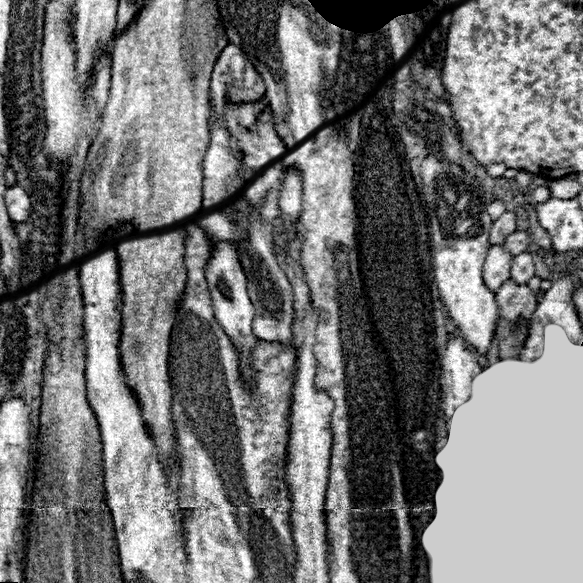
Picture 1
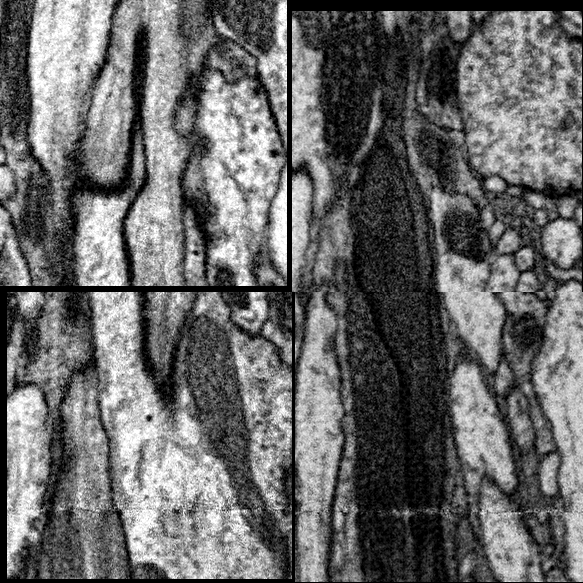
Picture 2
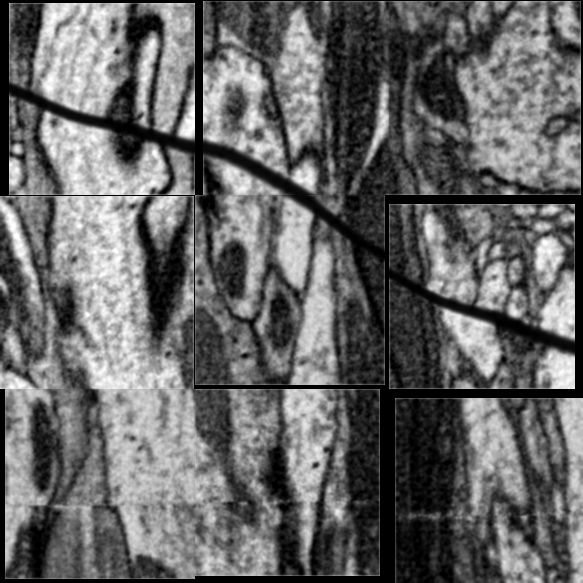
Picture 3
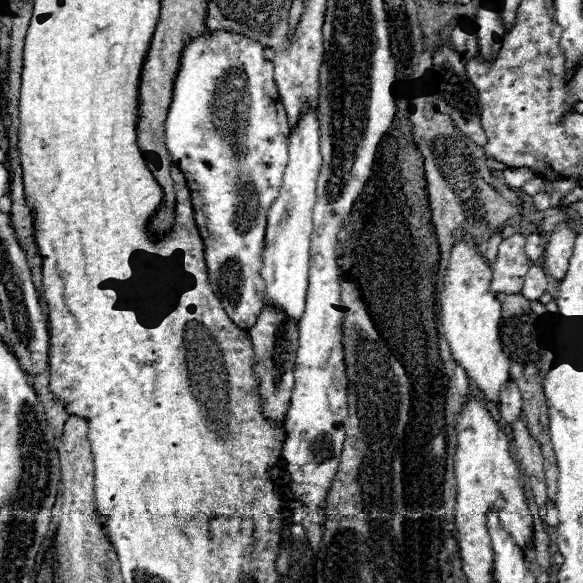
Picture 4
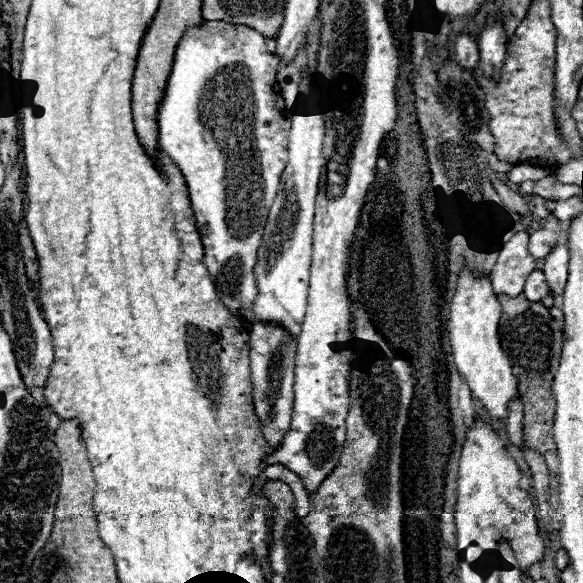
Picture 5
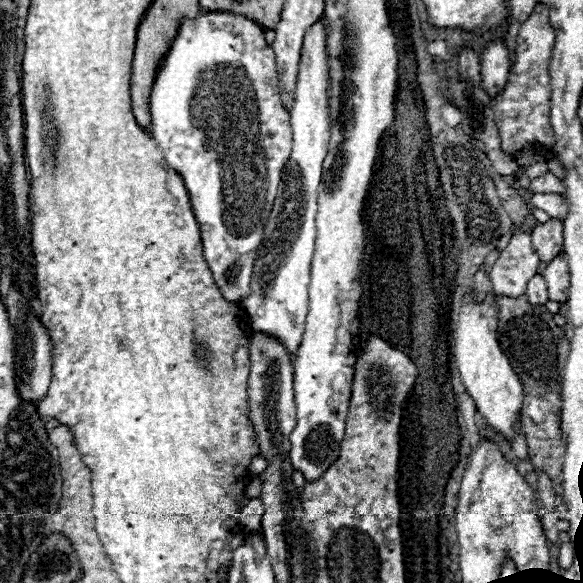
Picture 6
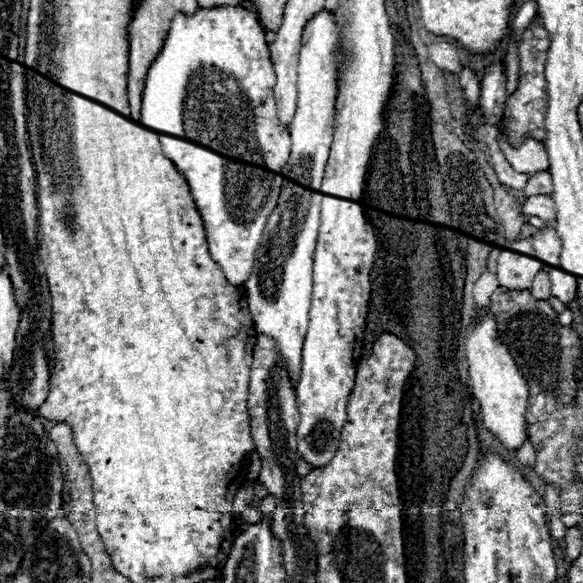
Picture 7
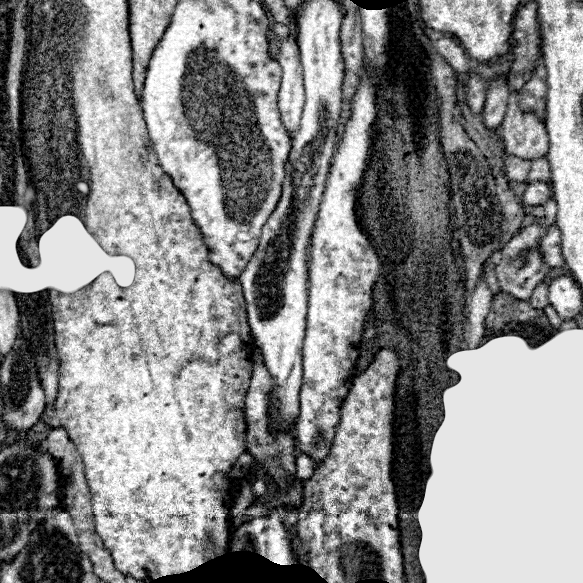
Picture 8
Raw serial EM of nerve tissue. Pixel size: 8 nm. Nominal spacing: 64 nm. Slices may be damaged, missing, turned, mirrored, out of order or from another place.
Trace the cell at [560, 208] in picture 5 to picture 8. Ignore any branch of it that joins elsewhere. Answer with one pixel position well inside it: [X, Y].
[536, 195]

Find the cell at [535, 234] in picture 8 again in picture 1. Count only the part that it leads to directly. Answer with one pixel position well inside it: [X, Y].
[497, 270]

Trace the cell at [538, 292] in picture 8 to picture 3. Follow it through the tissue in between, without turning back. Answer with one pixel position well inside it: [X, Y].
[518, 305]

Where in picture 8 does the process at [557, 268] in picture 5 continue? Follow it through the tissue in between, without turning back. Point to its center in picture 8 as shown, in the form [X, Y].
[564, 295]

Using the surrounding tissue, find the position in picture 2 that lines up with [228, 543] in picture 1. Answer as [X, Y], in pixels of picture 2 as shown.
[238, 544]

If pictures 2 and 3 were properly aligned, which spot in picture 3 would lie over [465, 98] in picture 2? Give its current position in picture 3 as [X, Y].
[460, 97]

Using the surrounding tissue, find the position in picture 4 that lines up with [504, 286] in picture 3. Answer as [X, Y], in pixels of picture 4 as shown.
[518, 263]

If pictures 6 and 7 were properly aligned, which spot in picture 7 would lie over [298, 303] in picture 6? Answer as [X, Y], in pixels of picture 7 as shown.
[301, 295]

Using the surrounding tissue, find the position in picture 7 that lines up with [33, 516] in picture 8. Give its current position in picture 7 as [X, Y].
[34, 513]

